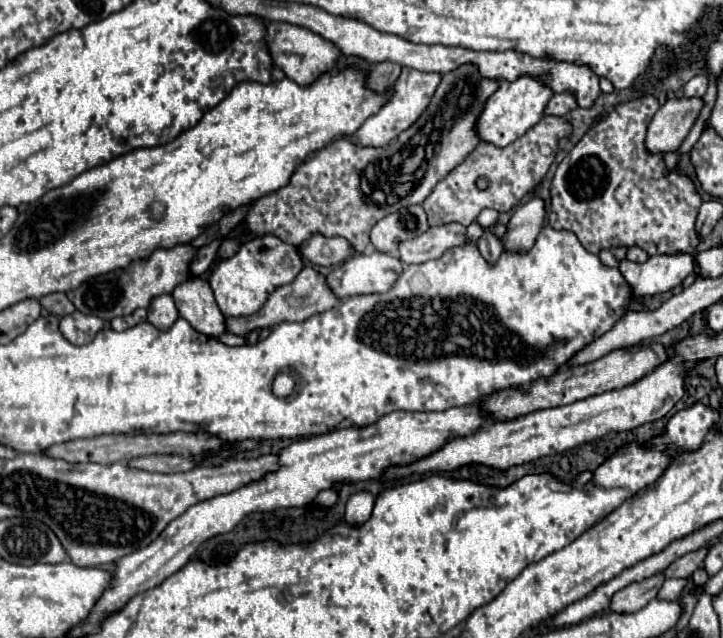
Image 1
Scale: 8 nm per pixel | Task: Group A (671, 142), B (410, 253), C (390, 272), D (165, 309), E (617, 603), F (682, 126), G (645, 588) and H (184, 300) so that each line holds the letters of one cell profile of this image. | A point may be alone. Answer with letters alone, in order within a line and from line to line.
A F
B
C
D
E G
H

